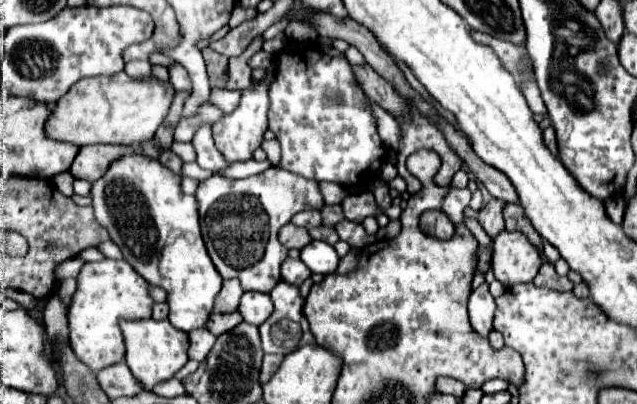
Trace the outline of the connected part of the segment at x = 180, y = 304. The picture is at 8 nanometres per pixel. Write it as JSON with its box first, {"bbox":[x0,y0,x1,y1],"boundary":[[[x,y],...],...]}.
{"bbox":[90,151,222,331],"boundary":[[[140,151],[118,157],[110,163],[108,171],[92,183],[90,197],[94,205],[96,221],[108,229],[110,239],[120,247],[124,259],[150,283],[164,287],[168,293],[170,305],[170,323],[182,331],[192,331],[198,327],[206,327],[214,297],[220,291],[222,277],[216,273],[208,251],[204,247],[200,235],[200,217],[198,217],[198,201],[194,195],[186,195],[180,185],[182,177],[164,167],[158,159],[150,159]]]}

